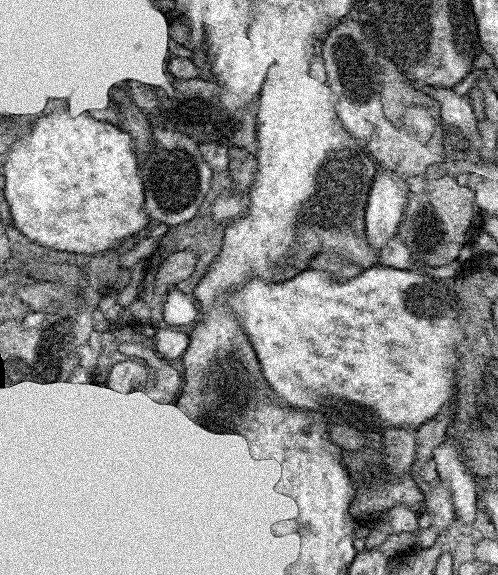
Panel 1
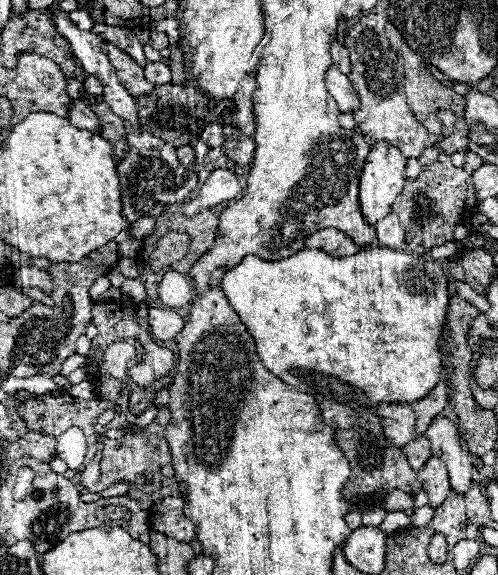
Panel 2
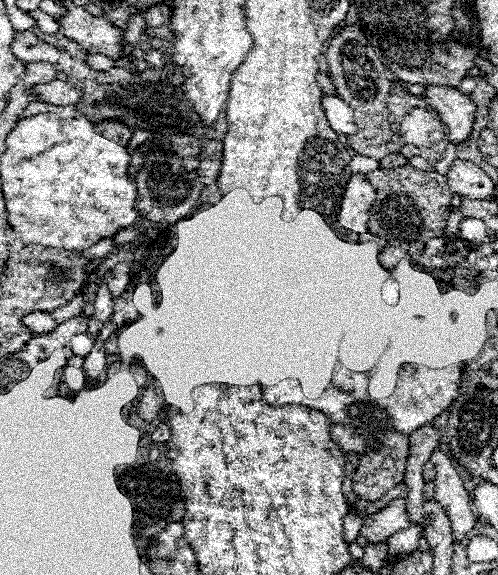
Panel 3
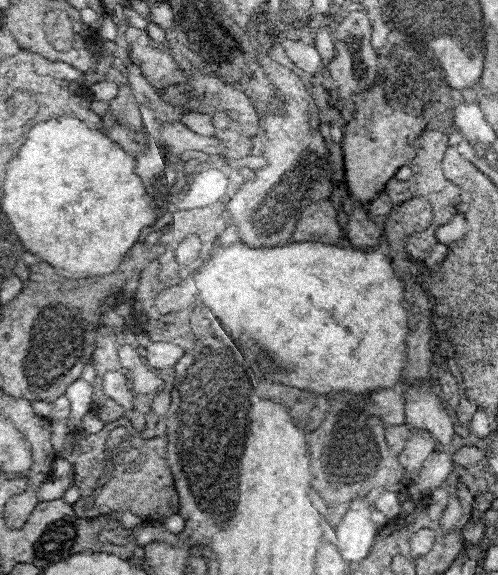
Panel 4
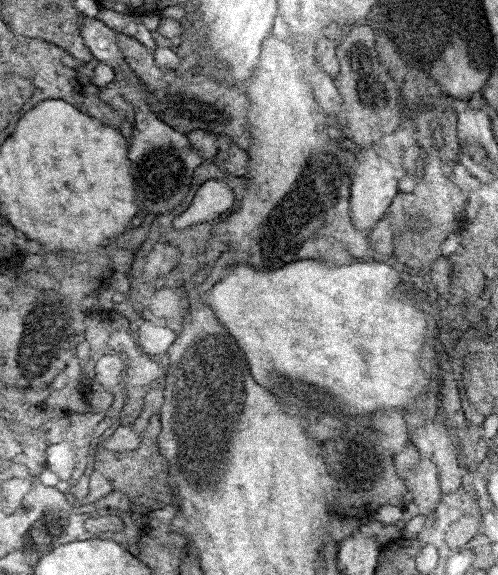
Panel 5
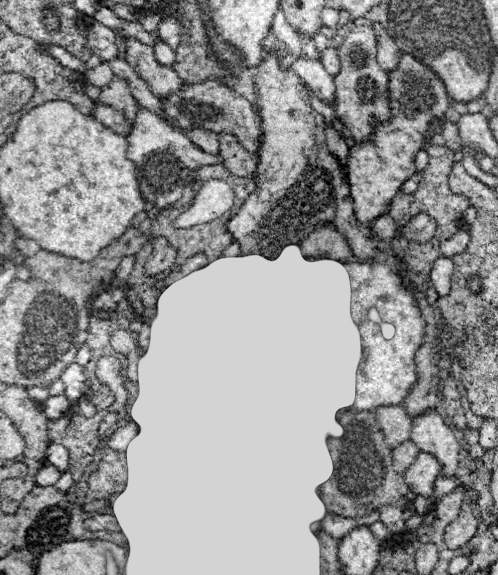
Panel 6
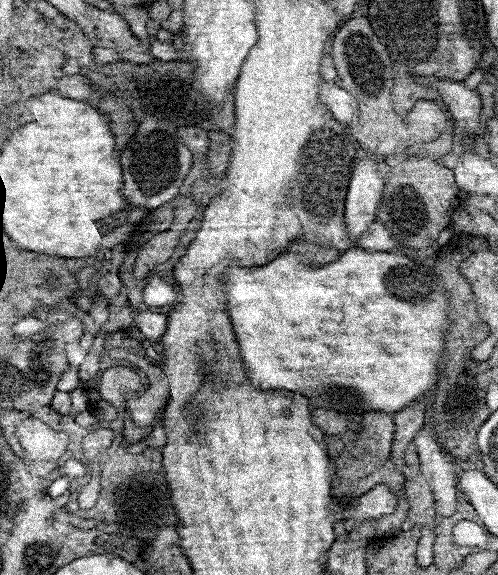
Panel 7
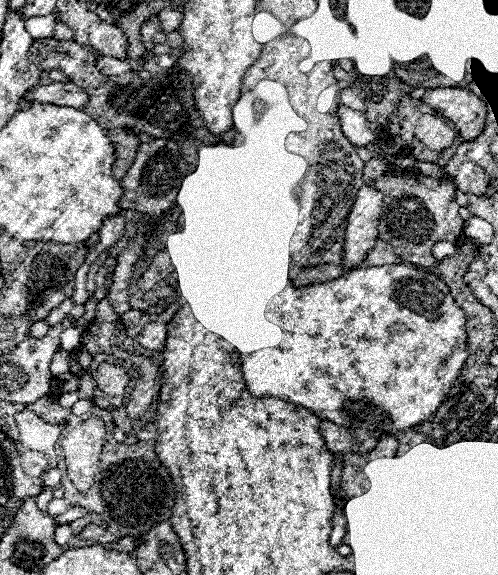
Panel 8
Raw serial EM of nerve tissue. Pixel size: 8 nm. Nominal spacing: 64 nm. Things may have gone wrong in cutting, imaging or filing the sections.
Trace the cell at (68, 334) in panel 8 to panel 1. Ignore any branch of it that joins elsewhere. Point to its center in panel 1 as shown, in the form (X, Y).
(90, 358)

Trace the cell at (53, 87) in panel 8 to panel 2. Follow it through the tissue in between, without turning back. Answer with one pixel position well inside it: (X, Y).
(81, 115)

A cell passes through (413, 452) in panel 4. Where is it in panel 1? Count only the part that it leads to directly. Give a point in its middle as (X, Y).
(438, 504)

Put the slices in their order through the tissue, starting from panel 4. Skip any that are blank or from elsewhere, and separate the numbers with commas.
4, 6, 5, 2, 1, 7, 3, 8

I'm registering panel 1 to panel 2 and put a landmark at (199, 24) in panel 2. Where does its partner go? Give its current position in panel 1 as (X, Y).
(193, 4)

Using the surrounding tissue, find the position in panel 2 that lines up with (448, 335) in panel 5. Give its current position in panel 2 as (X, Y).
(457, 322)

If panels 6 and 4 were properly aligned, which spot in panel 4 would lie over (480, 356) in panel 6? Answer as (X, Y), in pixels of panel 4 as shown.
(474, 341)

